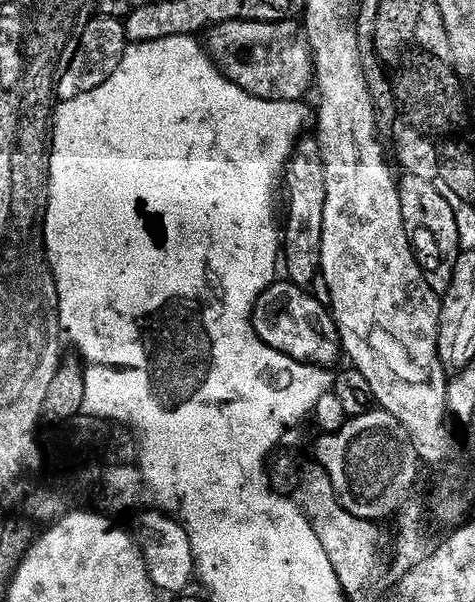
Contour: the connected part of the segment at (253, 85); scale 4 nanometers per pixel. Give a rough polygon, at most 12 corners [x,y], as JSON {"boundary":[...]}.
{"boundary":[[234,19],[206,32],[223,74],[262,99],[302,100],[307,29]]}

